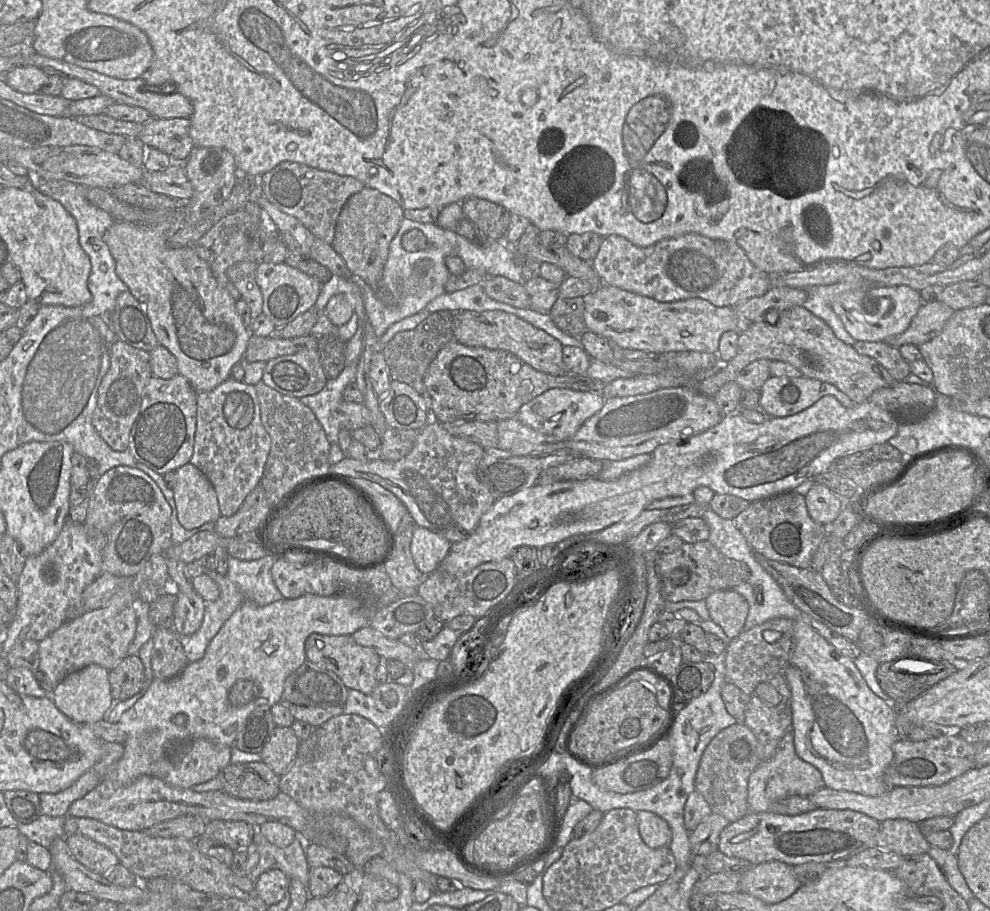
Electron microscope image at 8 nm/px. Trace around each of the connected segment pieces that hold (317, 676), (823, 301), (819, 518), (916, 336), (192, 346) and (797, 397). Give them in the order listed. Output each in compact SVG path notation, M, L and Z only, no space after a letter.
M306 660L284 682L282 700L306 707L343 707L348 688L332 671Z
M841 282L805 288L807 290L807 299L803 306L815 316L821 318L832 329L838 339L853 346L856 340L847 332L841 319L833 311L832 303L837 295L865 284L868 283Z
M817 483L806 494L805 501L810 517L826 527L838 517L845 505L827 486Z
M940 301L923 302L909 327L903 333L886 339L886 343L899 348L905 344L920 346L936 337L953 315L954 310Z
M115 221L104 233L103 236L103 240L105 241L105 243L108 245L109 250L115 260L116 263L116 274L117 276L126 284L126 286L128 287L128 290L131 292L131 294L138 300L138 302L144 307L148 318L150 320L151 326L152 326L152 330L156 336L156 339L158 341L158 345L164 346L166 349L169 350L170 353L172 353L177 361L177 368L178 368L178 374L181 374L182 376L184 376L186 378L186 380L189 382L189 384L192 386L192 388L198 393L198 392L209 392L212 391L213 389L215 389L218 385L220 385L222 382L224 382L225 380L227 380L230 377L230 372L232 367L243 360L244 358L244 354L248 345L248 342L250 340L251 337L251 331L248 327L246 327L242 320L240 315L237 312L236 309L236 301L230 296L230 294L228 293L228 291L226 289L224 289L215 279L215 277L213 276L208 264L203 261L202 259L200 259L197 254L194 252L194 250L191 247L183 247L183 248L172 248L168 245L167 243L167 238L168 236L173 233L175 231L175 227L179 227L180 225L174 225L172 223L169 222L162 222L162 223L158 223L155 225L142 225L142 224L135 224L135 223L130 223L130 222L124 222L124 221Z
M771 376L759 391L759 405L770 417L797 414L824 396L835 397L845 407L852 407L855 404L834 385L805 376Z

